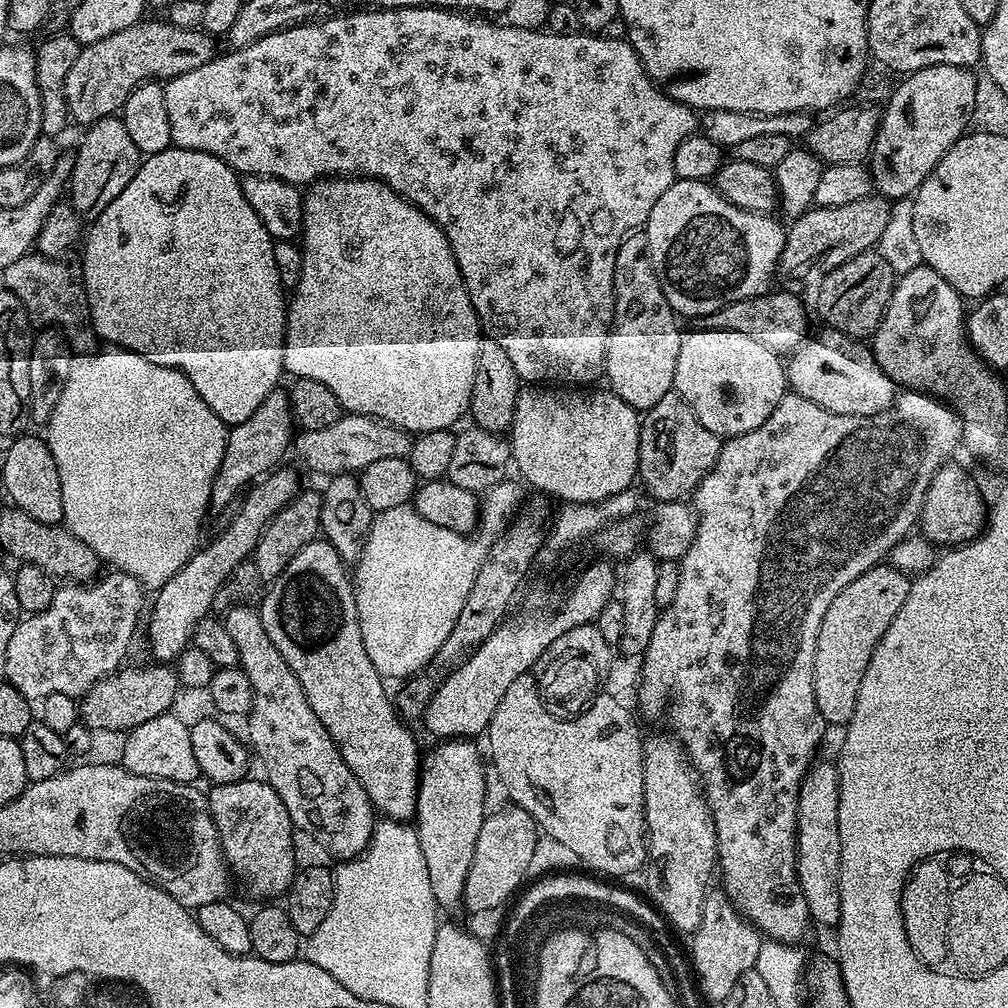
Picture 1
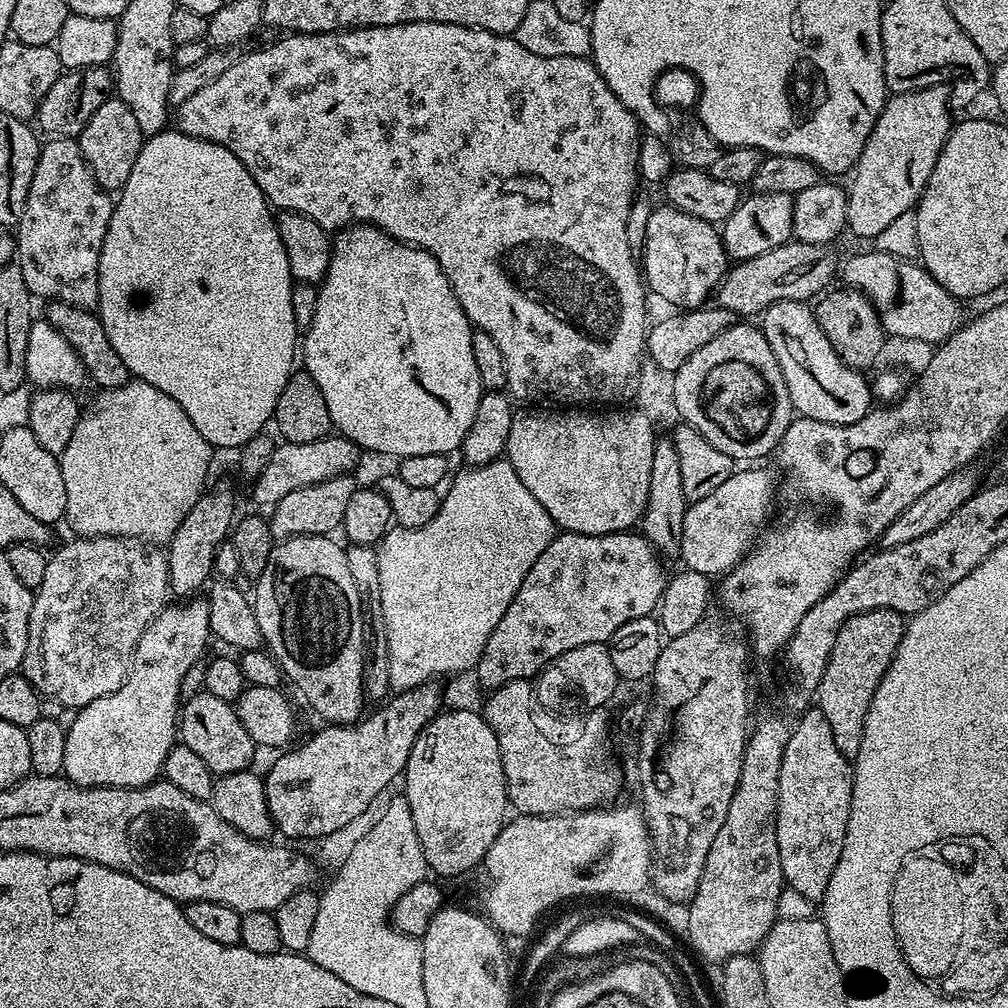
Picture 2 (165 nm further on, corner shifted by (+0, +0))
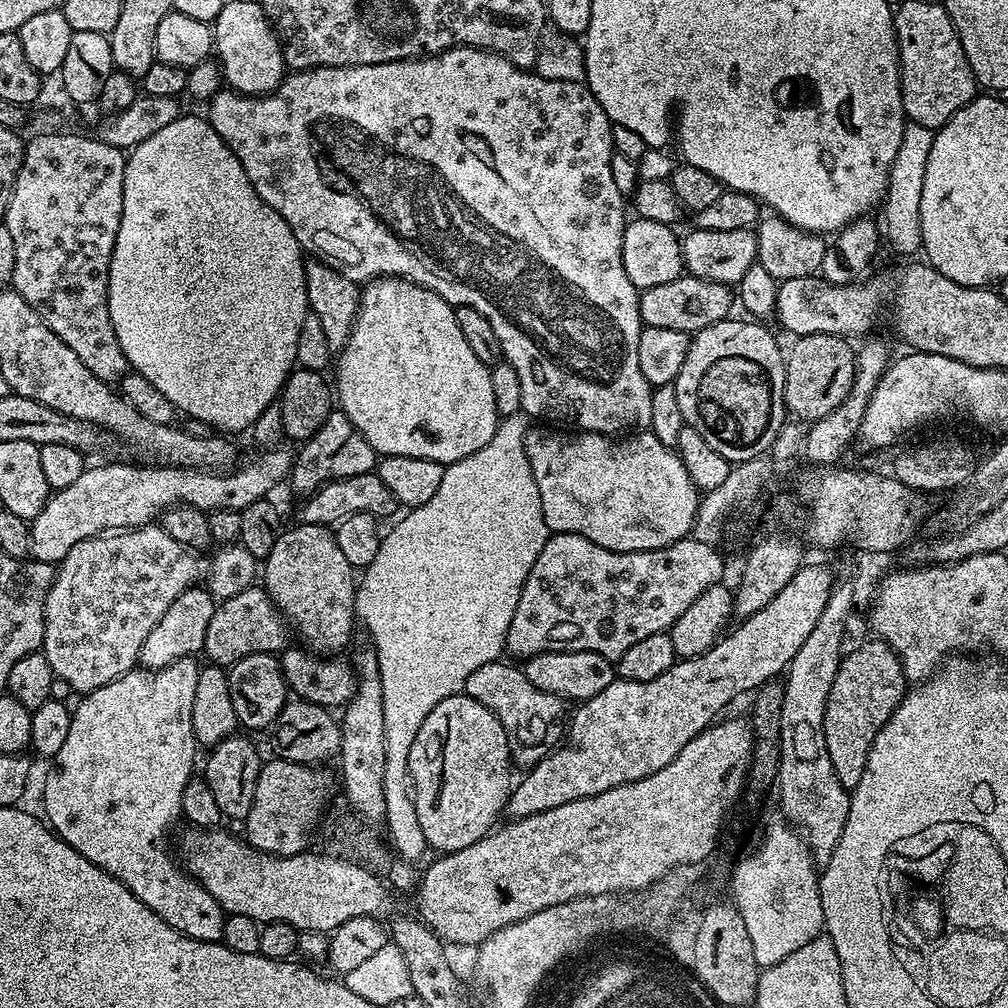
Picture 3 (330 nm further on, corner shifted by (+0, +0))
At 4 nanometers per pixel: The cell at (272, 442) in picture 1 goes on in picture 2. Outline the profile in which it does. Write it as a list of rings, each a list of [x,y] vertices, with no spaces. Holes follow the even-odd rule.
[[[220,480],[214,484],[200,495],[186,518],[182,518],[178,530],[172,533],[172,539],[167,545],[168,586],[173,597],[195,597],[195,592],[209,583],[208,575],[212,576],[214,572],[215,554],[220,545],[229,539],[234,527],[234,517],[237,515],[236,496],[226,481]]]

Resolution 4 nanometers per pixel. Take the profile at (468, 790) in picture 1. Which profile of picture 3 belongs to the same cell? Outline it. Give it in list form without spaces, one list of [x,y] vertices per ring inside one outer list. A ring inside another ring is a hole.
[[[457,694],[438,702],[434,710],[422,722],[422,730],[414,738],[414,746],[410,746],[410,762],[408,778],[414,810],[418,810],[418,826],[422,826],[422,834],[426,834],[426,842],[433,853],[443,854],[466,850],[466,846],[474,846],[483,836],[497,827],[500,812],[508,807],[508,797],[514,787],[514,765],[508,755],[508,739],[506,730],[498,718],[482,702],[463,694]]]

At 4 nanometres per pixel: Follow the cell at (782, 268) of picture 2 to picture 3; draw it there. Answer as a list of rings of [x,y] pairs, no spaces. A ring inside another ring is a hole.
[[[682,274],[674,278],[674,282],[662,282],[662,286],[640,292],[640,322],[644,326],[662,326],[665,330],[695,334],[721,323],[732,304],[734,308],[734,292],[729,285]]]

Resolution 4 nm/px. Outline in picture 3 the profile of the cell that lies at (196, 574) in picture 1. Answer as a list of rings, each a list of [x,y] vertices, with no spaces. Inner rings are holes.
[[[187,656],[153,670],[137,666],[114,682],[81,695],[80,705],[72,708],[66,742],[54,758],[56,765],[44,780],[43,815],[57,836],[104,872],[121,880],[164,924],[184,936],[215,944],[224,938],[224,909],[188,875],[177,857],[168,853],[168,831],[176,819],[181,819],[182,792],[193,778],[198,751],[192,721],[194,689],[198,687],[201,669],[196,662],[196,656]]]

